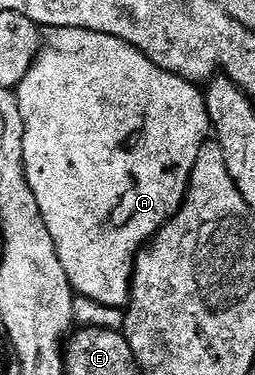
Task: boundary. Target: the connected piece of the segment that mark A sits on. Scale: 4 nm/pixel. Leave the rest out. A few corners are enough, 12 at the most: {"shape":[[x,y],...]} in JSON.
{"shape":[[46,30],[25,175],[78,296],[126,310],[213,130],[113,35]]}

